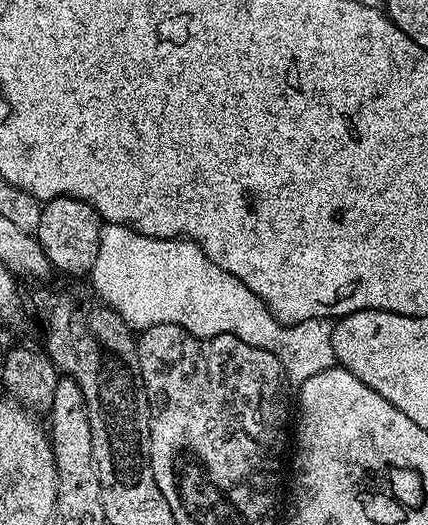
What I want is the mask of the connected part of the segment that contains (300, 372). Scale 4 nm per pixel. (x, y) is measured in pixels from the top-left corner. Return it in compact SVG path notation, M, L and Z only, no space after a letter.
M106 224L101 230L101 238L99 239L99 255L95 259L95 267L91 274L93 280L93 289L98 293L100 300L108 305L110 309L116 309L118 317L125 320L126 325L134 330L140 331L151 327L155 323L175 323L179 327L183 327L191 335L196 337L218 337L219 335L227 335L230 333L233 337L243 339L243 343L251 343L255 347L259 347L263 351L267 351L271 355L275 355L279 359L279 363L285 369L285 376L290 382L300 383L311 379L311 375L319 375L319 371L324 369L332 369L335 365L333 355L333 326L332 320L324 317L316 317L315 319L307 319L298 325L283 325L271 315L271 311L267 308L264 301L259 299L259 295L255 295L255 291L251 291L243 282L235 275L231 275L227 271L223 271L223 267L219 267L215 263L211 263L211 259L207 259L207 255L202 251L201 246L188 239L178 239L176 237L148 237L143 235L137 229L131 229L127 225L111 225Z

